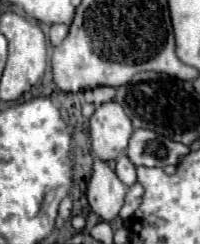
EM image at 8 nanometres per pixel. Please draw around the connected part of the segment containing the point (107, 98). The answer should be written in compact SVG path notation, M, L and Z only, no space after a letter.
M97 86L85 92L85 100L93 102L93 104L103 104L103 102L111 102L115 98L117 90L111 86Z

